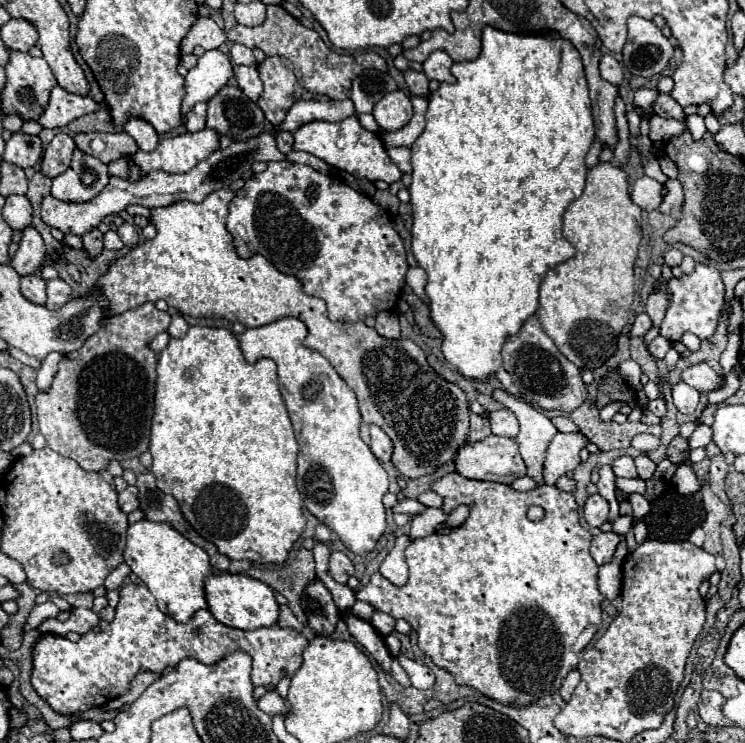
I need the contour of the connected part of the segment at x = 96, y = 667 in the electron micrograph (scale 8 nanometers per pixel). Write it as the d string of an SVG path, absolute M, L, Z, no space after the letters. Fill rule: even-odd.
M126 584L118 594L120 602L114 620L100 620L100 624L82 634L78 642L54 634L42 634L36 642L32 686L54 712L72 716L94 706L104 706L126 694L140 670L162 674L166 666L176 666L182 658L216 664L232 652L246 652L252 658L252 684L264 686L266 690L274 690L282 678L292 676L302 666L302 650L308 646L308 640L292 628L268 626L246 632L220 624L210 610L196 612L198 626L194 626L194 622L180 624L158 610L156 600L146 586Z

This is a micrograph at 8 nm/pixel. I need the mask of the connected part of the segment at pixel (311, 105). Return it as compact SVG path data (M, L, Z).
M298 100L290 112L286 114L284 124L280 130L294 132L296 128L304 126L306 122L326 120L326 122L340 122L354 114L354 104L350 100Z

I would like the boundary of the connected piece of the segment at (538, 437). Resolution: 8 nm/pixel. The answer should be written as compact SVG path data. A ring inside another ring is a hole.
M496 390L494 398L516 414L516 418L520 422L520 432L514 440L520 446L520 454L522 454L522 460L526 462L528 476L538 486L542 486L544 484L542 470L544 470L546 448L548 448L550 440L554 438L554 434L558 432L556 426L538 408L524 404L524 400L512 398L504 390Z

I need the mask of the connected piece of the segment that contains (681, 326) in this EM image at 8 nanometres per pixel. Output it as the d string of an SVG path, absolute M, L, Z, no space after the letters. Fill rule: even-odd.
M696 264L692 274L684 274L682 280L672 278L668 282L668 290L672 292L670 306L666 310L666 320L660 326L660 334L672 342L678 342L684 332L692 332L698 338L710 338L716 332L718 316L724 306L724 282L720 272L712 264Z

